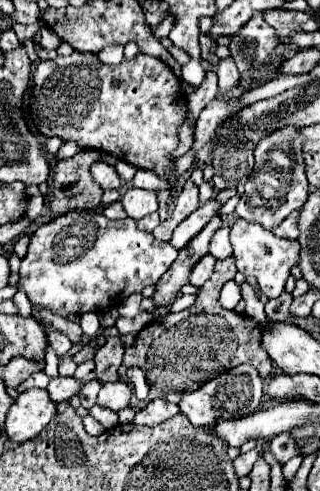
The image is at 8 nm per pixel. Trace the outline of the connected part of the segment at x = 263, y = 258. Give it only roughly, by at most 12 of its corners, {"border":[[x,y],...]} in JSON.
{"border":[[237,219],[231,245],[237,269],[279,297],[299,243]]}

